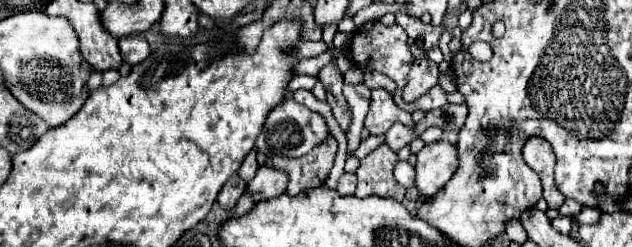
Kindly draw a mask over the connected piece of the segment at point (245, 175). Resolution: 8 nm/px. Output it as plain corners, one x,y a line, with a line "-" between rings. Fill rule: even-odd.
251,152
251,154
243,160
243,164
241,164
241,168
237,170
237,174
239,174
245,182
249,182
249,180
255,176
257,168
259,168
259,164
257,164
257,160
255,160
255,152

